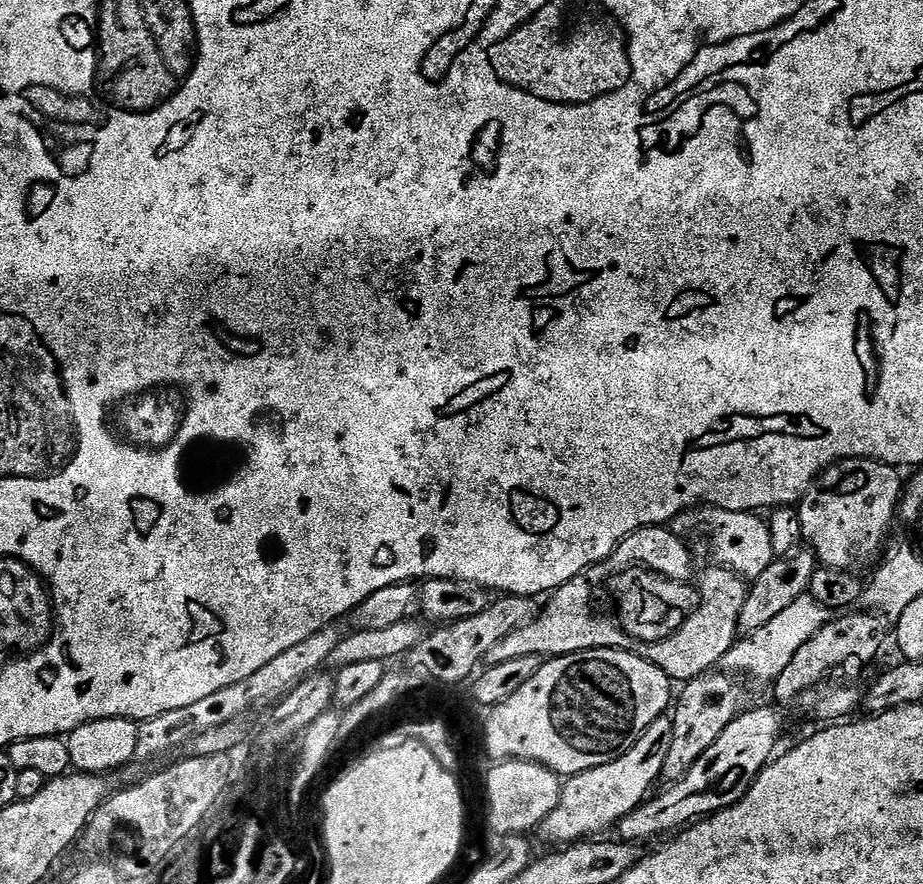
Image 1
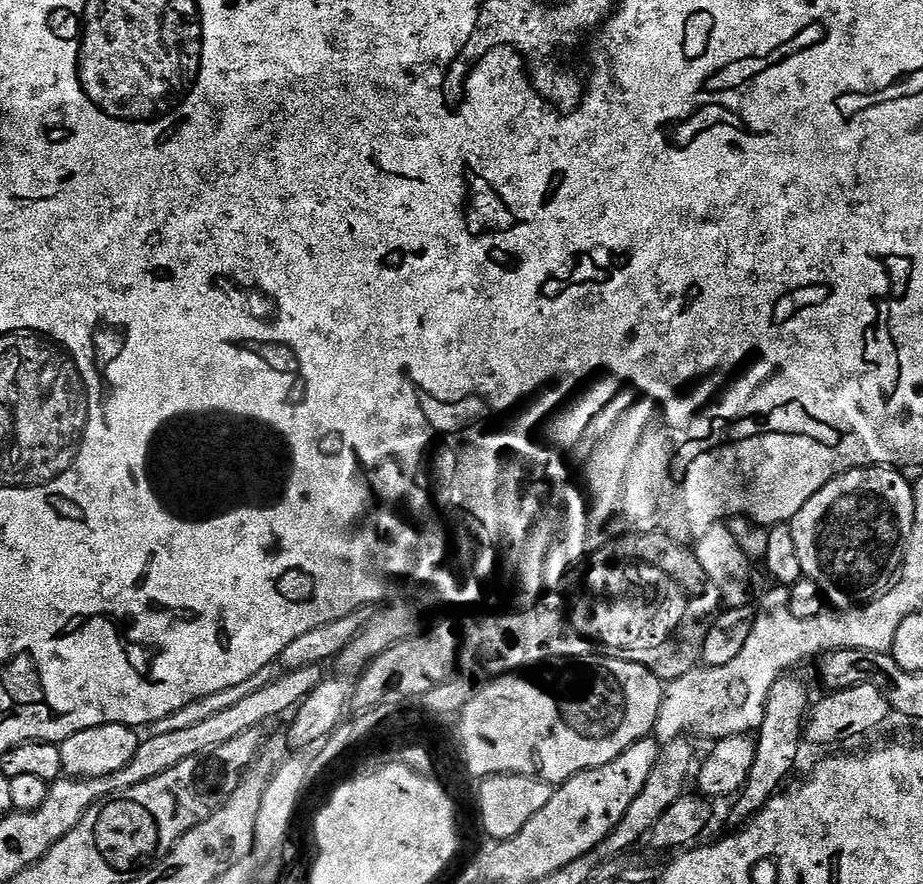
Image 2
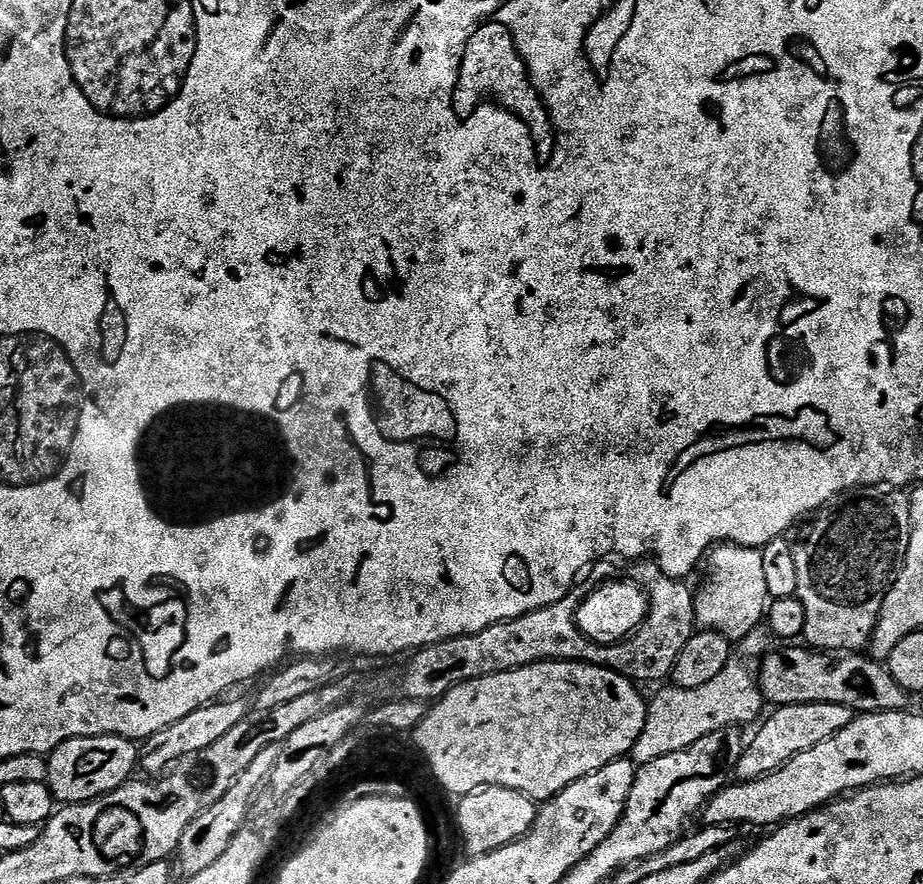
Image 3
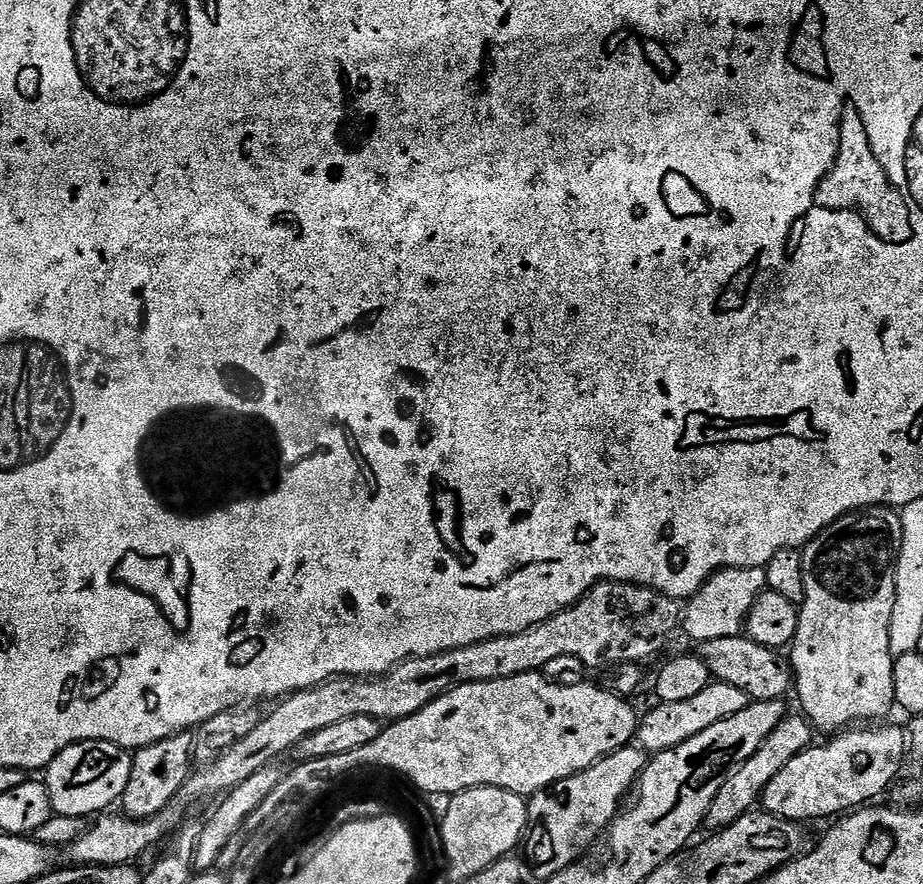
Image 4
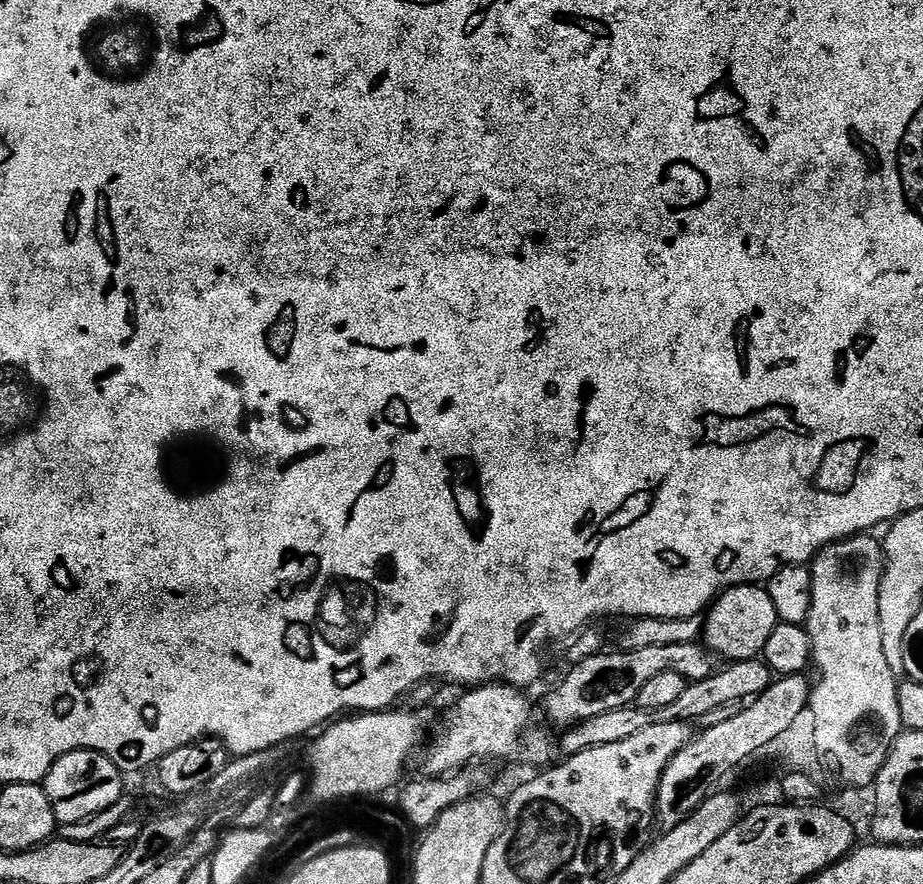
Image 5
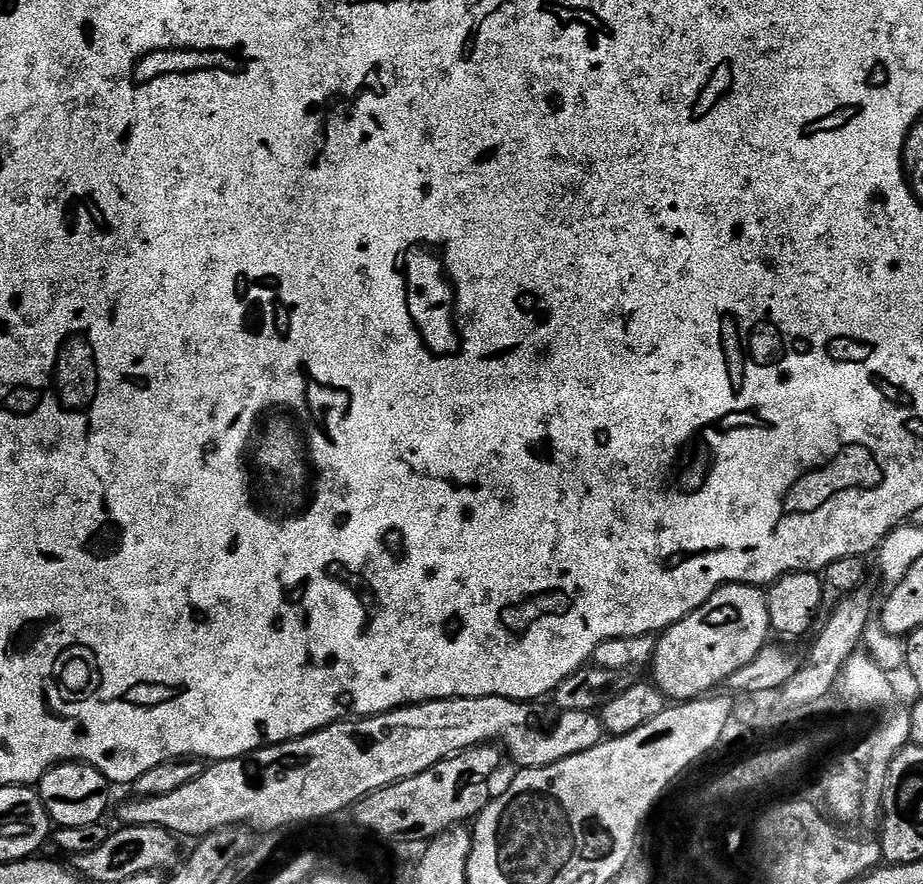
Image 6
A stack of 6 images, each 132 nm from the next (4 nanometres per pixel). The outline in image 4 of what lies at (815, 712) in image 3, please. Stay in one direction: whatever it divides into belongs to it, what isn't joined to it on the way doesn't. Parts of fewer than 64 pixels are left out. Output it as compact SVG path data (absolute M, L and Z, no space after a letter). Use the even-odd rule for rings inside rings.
M785 715L783 722L774 730L774 734L770 734L770 738L766 738L766 742L762 742L762 746L758 746L758 750L754 750L754 754L746 762L742 762L742 766L733 770L726 778L726 782L722 782L722 790L718 790L706 817L709 829L729 828L734 822L738 822L738 818L753 811L761 803L766 786L770 786L774 774L778 774L778 770L782 770L782 766L786 766L790 758L813 747L814 729L811 723L803 715L795 715Z

